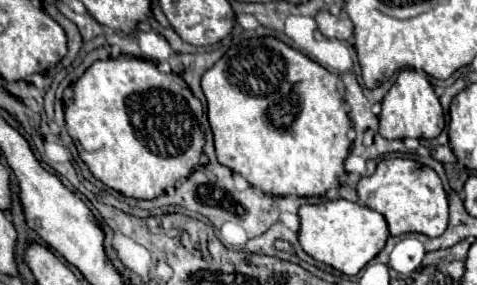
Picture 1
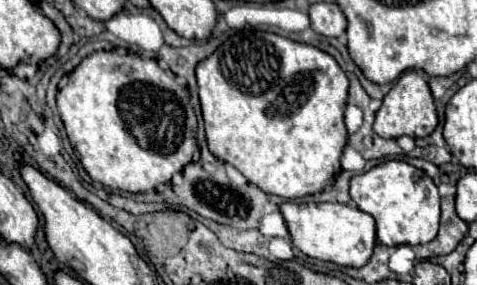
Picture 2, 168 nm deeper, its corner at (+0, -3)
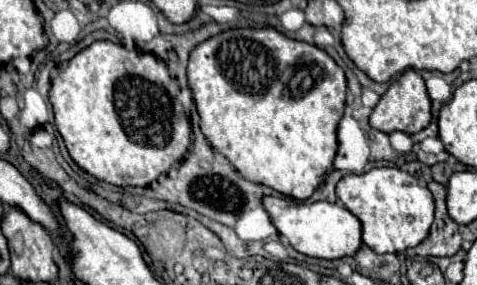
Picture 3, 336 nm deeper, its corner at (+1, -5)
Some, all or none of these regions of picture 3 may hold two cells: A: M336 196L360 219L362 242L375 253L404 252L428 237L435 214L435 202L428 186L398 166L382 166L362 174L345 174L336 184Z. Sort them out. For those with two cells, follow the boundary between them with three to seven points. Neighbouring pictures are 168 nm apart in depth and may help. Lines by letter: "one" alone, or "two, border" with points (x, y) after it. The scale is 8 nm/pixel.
A: one

